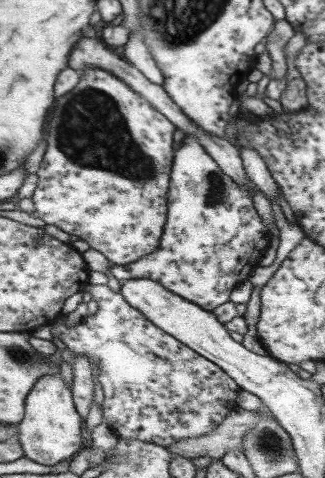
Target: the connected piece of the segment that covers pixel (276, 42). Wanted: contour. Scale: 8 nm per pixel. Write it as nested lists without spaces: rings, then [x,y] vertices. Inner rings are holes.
[[[276,20],[275,27],[266,38],[264,48],[271,59],[271,73],[269,81],[286,75],[286,60],[284,60],[283,47],[293,36],[294,29],[284,20]]]

